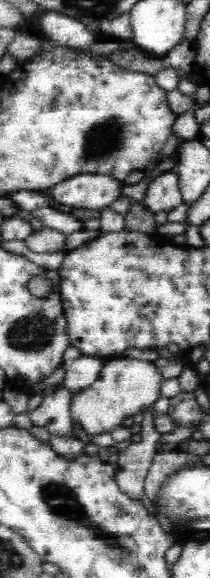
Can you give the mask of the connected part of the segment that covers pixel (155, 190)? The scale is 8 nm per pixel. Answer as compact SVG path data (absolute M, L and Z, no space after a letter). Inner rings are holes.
M170 171L155 177L149 181L140 203L148 211L154 214L160 211L171 211L173 208L184 203L180 187L178 186L178 175Z

